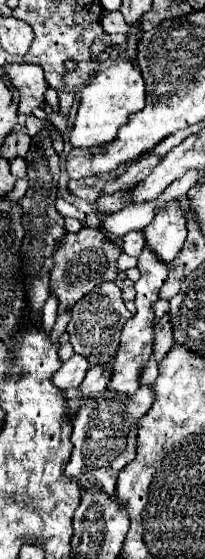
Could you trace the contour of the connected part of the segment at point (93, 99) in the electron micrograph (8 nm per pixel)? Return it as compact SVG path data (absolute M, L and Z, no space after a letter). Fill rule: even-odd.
M120 60L104 70L100 70L90 84L82 88L80 94L80 106L76 114L74 128L70 132L70 144L74 148L92 148L100 144L108 144L116 138L118 128L128 124L128 116L132 112L140 112L144 108L144 78L140 68L130 60Z

